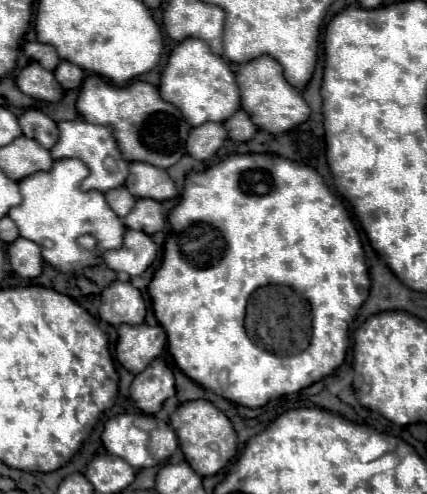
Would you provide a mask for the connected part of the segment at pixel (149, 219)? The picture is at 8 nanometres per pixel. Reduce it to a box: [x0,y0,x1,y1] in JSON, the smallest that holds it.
[122,200,166,236]

